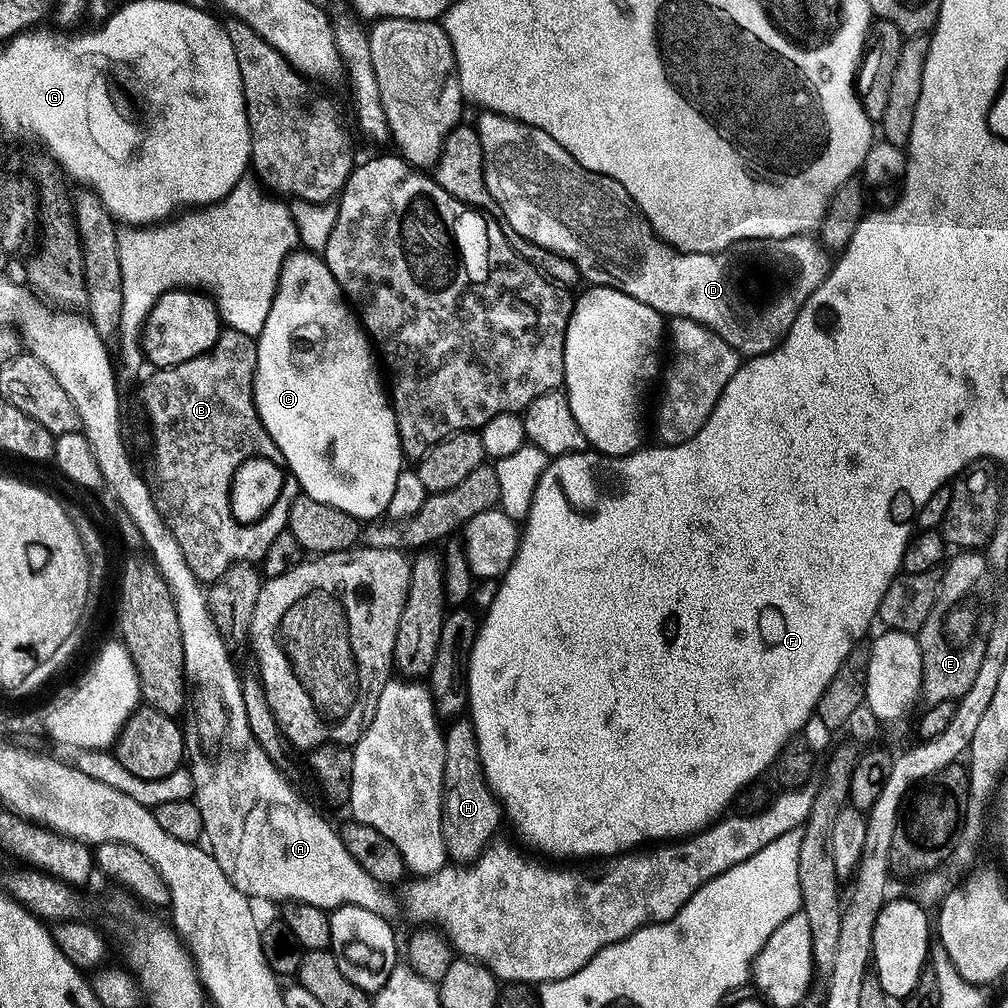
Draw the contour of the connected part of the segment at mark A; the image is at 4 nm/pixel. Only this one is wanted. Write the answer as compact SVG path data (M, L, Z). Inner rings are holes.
M192 578L189 584L171 585L172 598L176 602L176 613L178 614L178 626L182 630L182 646L184 647L184 670L189 677L196 676L196 684L200 688L208 691L208 696L204 696L200 700L200 704L204 708L200 708L196 712L196 744L200 748L204 748L201 756L196 756L190 760L190 771L192 774L192 786L194 789L194 801L198 806L198 810L202 814L202 826L204 827L203 839L206 841L206 847L212 853L212 857L218 862L218 866L222 866L222 874L226 874L226 878L230 878L230 882L234 882L234 886L244 896L251 898L253 901L259 900L280 900L279 902L306 902L310 906L318 906L325 910L341 908L343 904L353 904L354 906L362 906L366 910L370 910L374 914L378 914L382 919L392 922L395 921L397 912L398 916L398 900L395 895L392 896L387 887L379 884L374 878L370 878L370 874L362 866L358 866L358 862L350 854L350 850L346 850L346 846L342 842L339 831L334 827L331 828L294 789L288 785L288 780L282 773L276 769L277 761L268 755L268 751L256 741L254 734L248 725L246 718L246 706L242 702L242 676L236 673L236 668L232 665L232 656L228 653L226 640L221 636L215 624L212 621L211 611L208 608L208 598L205 589L202 587L201 581Z

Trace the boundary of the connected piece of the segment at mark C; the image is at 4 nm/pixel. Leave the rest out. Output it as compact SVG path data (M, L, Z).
M293 250L284 259L270 314L266 314L266 322L256 340L256 409L262 426L266 426L270 438L274 438L278 450L282 450L288 463L287 469L294 474L299 491L303 495L314 498L326 506L334 506L346 514L355 516L361 522L372 522L385 515L387 504L393 497L395 482L402 469L396 415L392 409L389 393L386 391L385 381L382 379L381 369L378 367L377 357L374 355L374 345L368 333L364 331L357 313L350 307L343 290L338 286L334 274L330 274L330 270L325 266L323 255L307 250Z

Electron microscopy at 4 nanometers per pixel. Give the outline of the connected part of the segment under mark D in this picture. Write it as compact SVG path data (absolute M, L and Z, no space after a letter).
M484 110L479 114L481 116L477 118L476 124L474 123L474 131L480 137L480 149L484 159L484 185L490 194L493 205L497 209L500 207L500 212L504 215L505 222L509 224L507 227L511 231L519 234L525 242L535 246L537 249L544 252L554 252L558 256L565 256L580 271L581 277L585 281L588 280L587 283L589 285L617 288L619 292L625 292L630 298L638 298L638 302L646 302L646 306L658 310L661 316L665 318L693 320L710 330L714 330L723 340L730 342L732 349L739 352L741 357L761 356L763 352L768 352L770 349L780 345L780 341L784 339L784 336L790 330L794 318L798 318L806 298L810 298L810 294L814 294L814 290L818 290L818 286L826 278L830 267L830 256L819 239L812 234L801 234L799 236L791 236L790 238L778 238L777 240L774 238L739 240L737 244L731 244L723 252L679 252L676 248L657 239L652 229L649 228L648 221L640 215L639 211L634 207L631 198L626 194L626 190L614 178L603 176L602 174L594 174L590 170L586 170L562 146L558 146L558 142L554 142L554 138L550 138L550 134L546 134L542 130L531 128L528 124L500 116L497 112Z

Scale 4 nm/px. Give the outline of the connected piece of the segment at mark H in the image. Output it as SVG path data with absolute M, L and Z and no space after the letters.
M457 718L447 725L444 732L444 806L442 808L443 844L445 855L453 863L472 863L492 842L499 822L502 822L500 801L484 776L478 738L471 719Z

